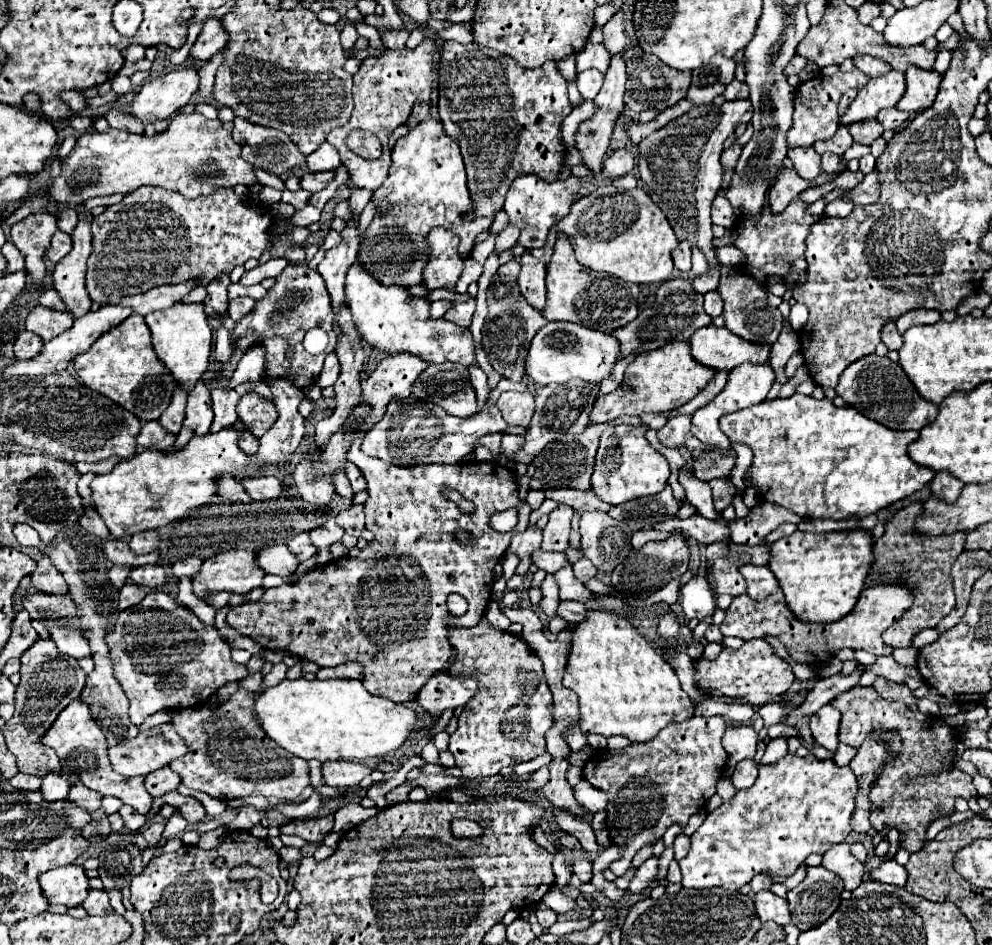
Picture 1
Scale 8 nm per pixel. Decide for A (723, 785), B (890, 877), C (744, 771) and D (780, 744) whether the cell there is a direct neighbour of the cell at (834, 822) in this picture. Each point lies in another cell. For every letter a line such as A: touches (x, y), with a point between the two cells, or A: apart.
A: touches (730, 798)
B: apart
C: touches (754, 780)
D: touches (775, 761)

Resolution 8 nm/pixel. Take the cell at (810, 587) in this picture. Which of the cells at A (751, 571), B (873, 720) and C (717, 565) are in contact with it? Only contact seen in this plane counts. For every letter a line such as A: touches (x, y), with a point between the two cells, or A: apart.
A: touches (774, 575)
B: apart
C: touches (769, 555)

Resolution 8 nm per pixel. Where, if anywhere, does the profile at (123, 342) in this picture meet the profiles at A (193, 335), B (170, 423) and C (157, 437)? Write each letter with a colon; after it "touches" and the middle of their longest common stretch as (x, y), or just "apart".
A: touches (155, 353)
B: touches (169, 403)
C: touches (150, 420)

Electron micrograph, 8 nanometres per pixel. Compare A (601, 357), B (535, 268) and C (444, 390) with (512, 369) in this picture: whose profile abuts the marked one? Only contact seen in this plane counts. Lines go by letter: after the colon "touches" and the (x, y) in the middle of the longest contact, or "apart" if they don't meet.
A: touches (529, 347)
B: touches (527, 301)
C: apart

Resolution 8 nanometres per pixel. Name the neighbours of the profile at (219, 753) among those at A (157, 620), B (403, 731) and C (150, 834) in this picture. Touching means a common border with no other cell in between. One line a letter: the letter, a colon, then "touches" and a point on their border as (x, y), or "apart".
A: touches (191, 706)
B: touches (270, 737)
C: apart

